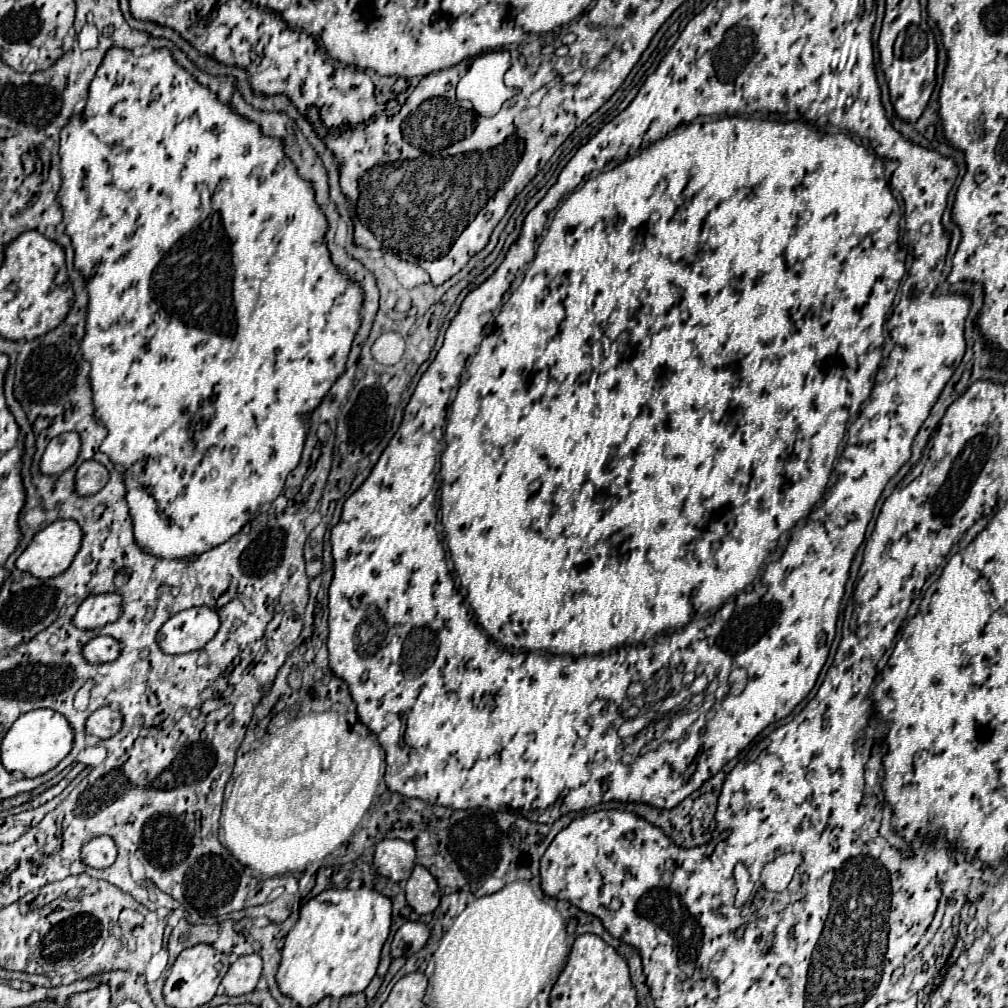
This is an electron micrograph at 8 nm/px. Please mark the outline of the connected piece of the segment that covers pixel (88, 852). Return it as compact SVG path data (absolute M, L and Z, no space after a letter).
M96 836L82 846L82 862L92 868L108 868L116 860L116 844L108 836Z

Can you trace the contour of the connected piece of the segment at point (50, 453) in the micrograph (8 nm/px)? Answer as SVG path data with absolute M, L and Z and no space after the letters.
M60 434L50 440L40 460L40 472L46 476L54 476L58 472L68 470L80 454L80 438L76 434Z

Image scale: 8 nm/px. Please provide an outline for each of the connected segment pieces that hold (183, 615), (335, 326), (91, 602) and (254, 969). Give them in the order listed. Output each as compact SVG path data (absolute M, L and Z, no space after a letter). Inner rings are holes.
M190 608L170 616L156 634L156 642L166 654L184 654L200 650L218 632L218 614L208 608Z
M110 48L94 76L94 80L88 86L88 98L86 98L86 108L82 114L74 114L66 126L62 126L60 130L60 172L62 172L62 184L58 190L58 204L62 206L62 222L58 224L58 232L60 234L68 234L72 238L74 250L76 250L76 258L74 258L74 266L76 270L82 272L84 276L84 284L88 290L88 316L86 316L86 334L82 338L80 344L80 352L84 356L84 360L88 360L92 364L90 368L90 388L92 388L92 404L94 404L94 418L100 420L106 430L108 436L104 438L100 452L108 454L108 458L112 460L112 464L122 464L124 466L124 486L126 486L126 502L128 502L128 510L130 510L130 518L134 524L134 540L136 544L146 552L152 554L156 558L168 558L168 560L196 560L200 554L216 548L218 544L224 544L230 536L234 536L236 532L242 530L244 524L252 522L258 514L258 506L262 504L272 504L280 492L284 490L284 482L288 478L288 474L298 466L300 456L302 456L302 448L306 442L306 434L308 434L308 418L310 418L310 410L314 412L320 402L324 400L324 396L328 394L328 390L332 388L332 384L344 374L346 370L346 360L354 342L354 336L360 328L362 316L362 304L364 304L364 290L360 288L358 282L350 280L342 270L338 270L338 266L332 262L330 258L330 250L326 244L326 232L328 232L328 218L322 212L322 208L316 204L316 196L314 196L314 188L312 182L304 180L298 172L296 166L292 164L292 160L286 156L284 152L284 142L280 138L270 138L266 136L260 126L244 116L240 116L238 112L234 112L232 104L222 102L218 98L216 92L212 92L208 86L200 84L192 74L188 74L172 56L172 52L168 48L156 48L150 54L144 56L136 56L132 50L126 48ZM204 404L214 406L214 416L206 426L196 426L196 414L200 412L200 408Z
M120 594L88 596L72 616L72 624L82 630L96 630L120 616Z
M258 954L240 956L222 978L222 986L228 996L242 996L256 988L260 974L262 974L262 958Z

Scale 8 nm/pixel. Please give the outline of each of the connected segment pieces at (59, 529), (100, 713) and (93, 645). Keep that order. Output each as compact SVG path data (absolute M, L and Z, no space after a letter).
M56 520L40 530L18 556L16 568L34 578L54 578L62 574L80 550L82 530L74 520Z
M104 706L88 716L84 730L86 730L86 734L92 734L92 736L98 736L100 740L104 740L104 738L110 738L112 734L116 734L120 730L120 726L122 726L122 714L112 706Z
M96 636L90 642L86 642L82 648L82 656L90 664L114 662L118 658L118 654L120 654L120 644L108 636Z

